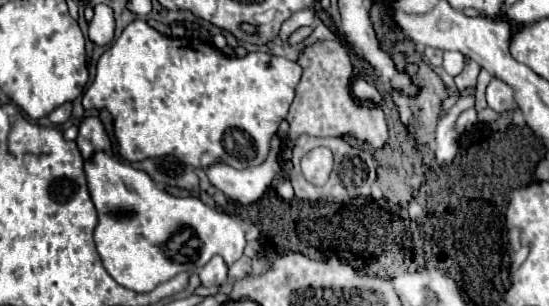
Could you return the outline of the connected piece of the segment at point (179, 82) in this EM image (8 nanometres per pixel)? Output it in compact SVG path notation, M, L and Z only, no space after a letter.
M145 20L131 22L115 44L99 58L99 78L83 94L85 108L107 108L113 116L113 132L119 156L127 162L141 162L155 156L173 154L193 168L209 168L223 162L237 170L259 166L267 160L271 138L285 120L301 80L301 68L287 58L253 52L247 56L227 58L215 46L201 40L167 38L151 28Z

